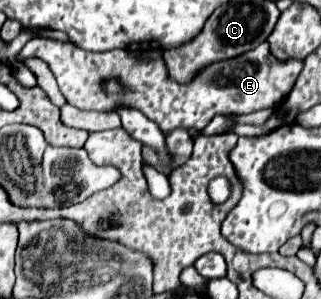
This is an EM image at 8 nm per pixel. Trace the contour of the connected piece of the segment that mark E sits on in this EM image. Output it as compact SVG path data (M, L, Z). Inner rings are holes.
M32 39L28 41L22 51L18 53L16 61L22 63L30 57L38 57L42 59L50 71L54 73L58 87L62 91L62 95L66 97L66 101L82 111L118 111L120 107L130 107L130 109L138 109L140 113L144 113L150 121L154 121L164 133L176 129L176 127L184 127L184 129L196 129L202 131L214 115L246 115L246 113L254 113L260 109L276 109L280 107L288 93L292 91L292 85L298 77L298 73L302 71L304 63L302 61L276 61L270 55L268 43L264 41L262 45L258 45L256 49L242 53L234 59L228 61L218 61L218 63L210 63L206 65L200 73L196 73L196 77L190 83L176 83L168 77L168 69L162 57L156 59L140 59L138 51L130 51L130 49L112 49L108 53L88 53L72 43L64 43L64 41L52 41L52 39ZM116 79L124 93L110 93L104 85L106 81Z

